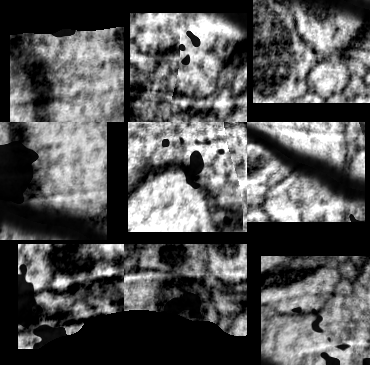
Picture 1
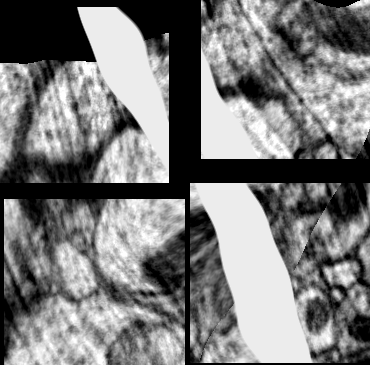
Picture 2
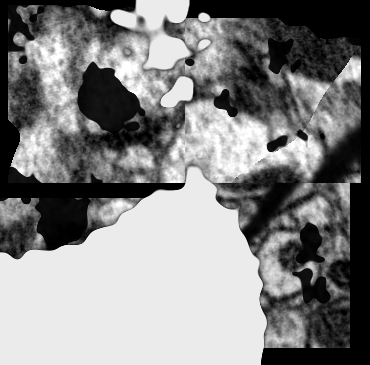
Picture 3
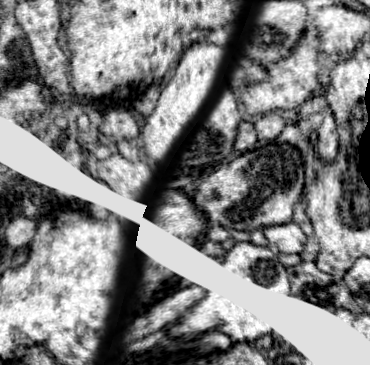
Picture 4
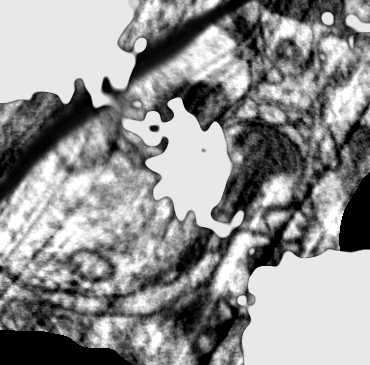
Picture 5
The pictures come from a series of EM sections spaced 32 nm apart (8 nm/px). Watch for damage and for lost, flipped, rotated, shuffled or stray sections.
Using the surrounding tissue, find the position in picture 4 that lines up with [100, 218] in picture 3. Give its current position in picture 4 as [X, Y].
[99, 174]

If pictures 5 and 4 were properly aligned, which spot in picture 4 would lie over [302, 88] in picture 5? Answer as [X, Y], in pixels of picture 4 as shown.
[296, 75]

